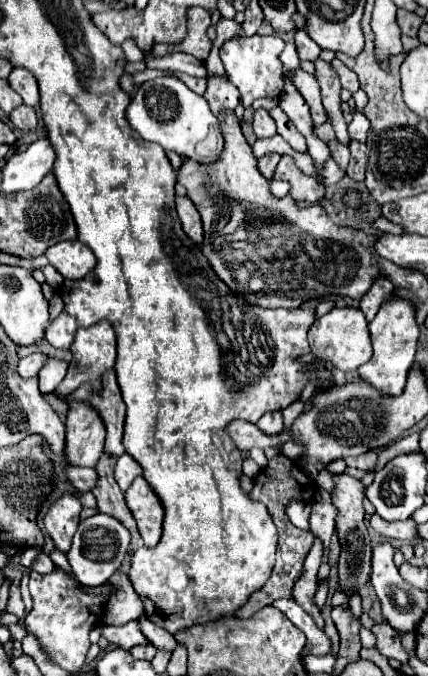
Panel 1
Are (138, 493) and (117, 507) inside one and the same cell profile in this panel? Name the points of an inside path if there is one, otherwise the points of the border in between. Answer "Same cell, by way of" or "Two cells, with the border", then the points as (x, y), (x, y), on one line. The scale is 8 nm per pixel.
Two cells, with the border (125, 492), (126, 503), (128, 504), (128, 507), (130, 508), (130, 511), (132, 512), (134, 519), (136, 520), (138, 533), (142, 538), (143, 546)

